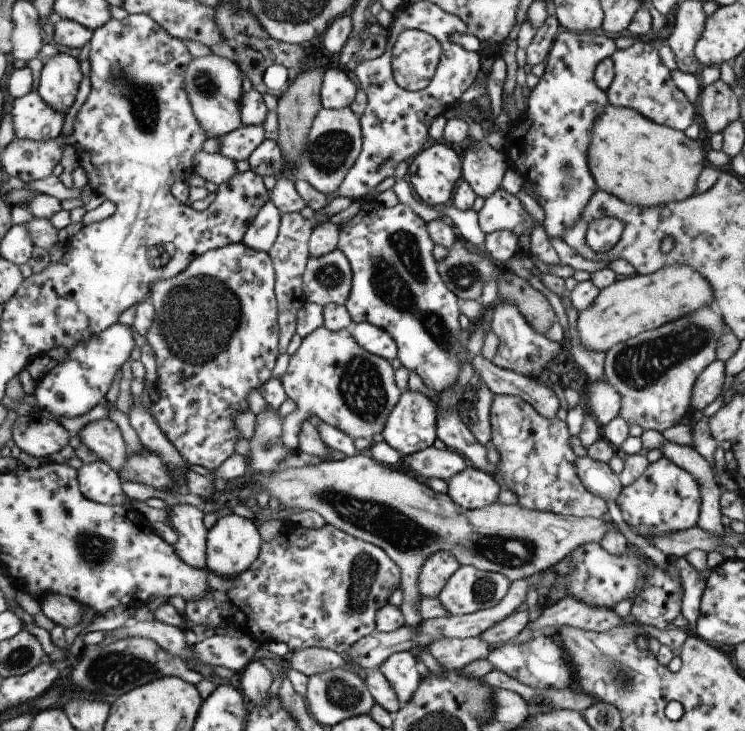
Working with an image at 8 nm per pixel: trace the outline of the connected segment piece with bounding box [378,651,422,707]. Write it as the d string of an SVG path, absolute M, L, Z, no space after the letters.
M400 651L388 656L378 670L386 677L392 690L398 696L400 707L410 702L412 694L420 686L421 667L410 651Z

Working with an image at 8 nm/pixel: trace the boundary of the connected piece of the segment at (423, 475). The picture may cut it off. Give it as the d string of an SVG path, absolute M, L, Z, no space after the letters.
M432 445L414 454L403 456L400 468L404 468L408 473L414 472L416 476L420 476L420 481L428 478L442 478L448 481L454 474L466 468L464 457L459 452L440 450Z

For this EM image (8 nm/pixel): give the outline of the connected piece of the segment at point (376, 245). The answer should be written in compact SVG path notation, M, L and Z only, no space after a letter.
M366 199L361 203L362 206L359 212L355 216L352 216L352 219L346 222L346 224L341 225L339 230L337 249L344 253L352 269L352 286L345 307L348 309L354 324L368 322L374 324L374 326L378 326L378 328L382 328L382 330L386 330L386 332L390 332L392 340L396 342L397 357L400 359L400 362L409 371L416 372L422 379L422 382L424 382L432 392L438 394L438 400L440 401L440 394L442 394L444 390L453 387L458 382L459 374L462 369L462 363L460 363L460 350L462 350L460 336L462 336L462 328L458 320L461 314L459 310L460 302L456 294L450 292L450 289L444 284L442 278L440 278L437 261L434 259L433 254L435 243L430 234L428 234L428 228L426 228L427 222L421 216L418 216L408 204L398 203L394 207L386 207L377 199Z

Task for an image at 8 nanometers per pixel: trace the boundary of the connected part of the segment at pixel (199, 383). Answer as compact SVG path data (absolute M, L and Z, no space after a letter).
M244 242L208 250L174 278L156 281L149 300L155 311L145 336L154 350L158 368L154 384L160 392L158 402L150 406L152 418L188 466L214 470L235 453L236 442L241 438L234 414L249 410L247 393L272 378L278 360L278 302L272 259L267 252L250 248Z

